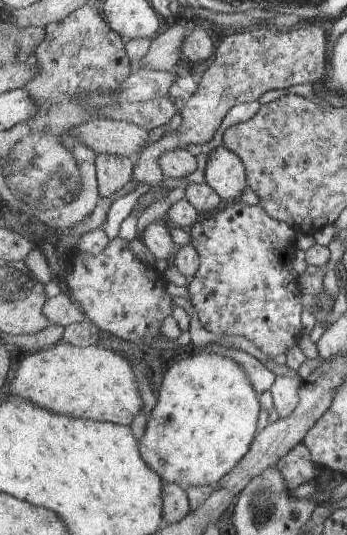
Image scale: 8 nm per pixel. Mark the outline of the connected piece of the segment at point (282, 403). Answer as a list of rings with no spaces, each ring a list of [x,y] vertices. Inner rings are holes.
[[[297,373],[295,375],[277,376],[270,393],[278,412],[279,419],[289,417],[300,402],[300,389],[303,384]]]

